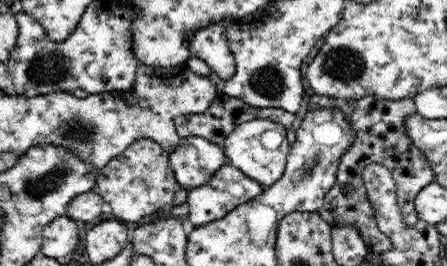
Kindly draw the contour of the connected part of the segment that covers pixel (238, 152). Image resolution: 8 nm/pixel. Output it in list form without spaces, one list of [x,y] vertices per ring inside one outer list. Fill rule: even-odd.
[[[256,117],[240,123],[232,129],[224,139],[224,148],[227,163],[240,168],[244,175],[251,176],[258,184],[268,188],[282,178],[285,172],[290,145],[286,139],[287,128],[267,117]]]

